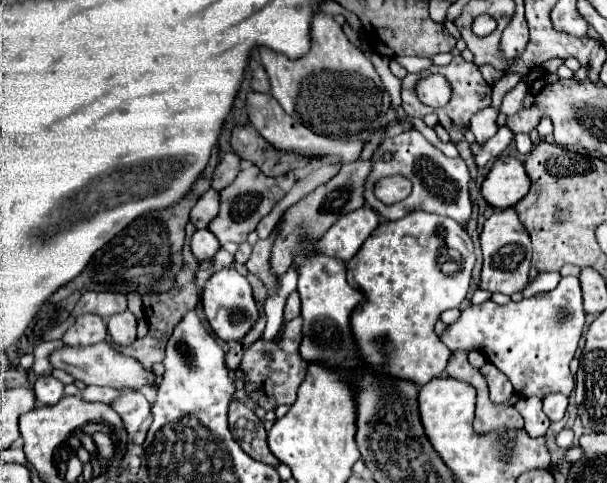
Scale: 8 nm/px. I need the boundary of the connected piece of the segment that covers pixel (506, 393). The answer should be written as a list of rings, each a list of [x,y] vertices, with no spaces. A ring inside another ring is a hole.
[[[487,362],[483,368],[479,368],[479,372],[483,374],[483,378],[489,384],[489,396],[493,400],[493,404],[507,404],[513,394],[513,386],[511,386],[509,378],[503,372],[499,372],[491,362]]]

